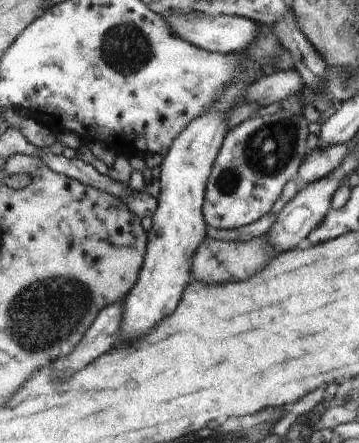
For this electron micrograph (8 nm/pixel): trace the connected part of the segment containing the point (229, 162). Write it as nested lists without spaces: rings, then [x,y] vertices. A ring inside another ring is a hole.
[[[284,108],[227,130],[205,187],[205,224],[212,229],[238,229],[269,214],[284,185],[296,175],[310,151],[306,145],[308,134],[305,117]]]

